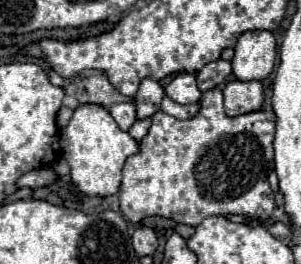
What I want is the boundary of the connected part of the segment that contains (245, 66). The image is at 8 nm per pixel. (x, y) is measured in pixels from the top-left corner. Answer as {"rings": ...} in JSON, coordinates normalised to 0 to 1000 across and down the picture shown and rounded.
{"rings":[[[811,121],[771,220],[771,280],[791,303],[877,303],[910,265],[917,152],[904,121]]]}

